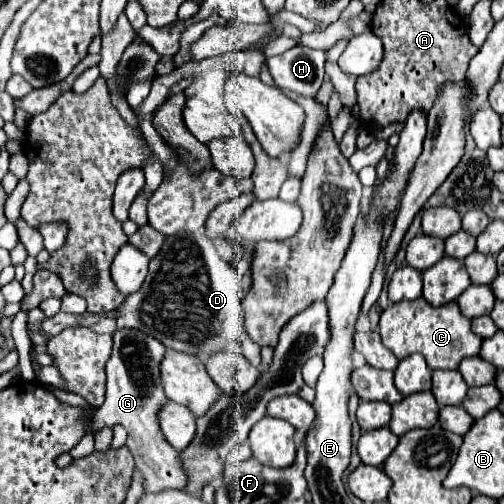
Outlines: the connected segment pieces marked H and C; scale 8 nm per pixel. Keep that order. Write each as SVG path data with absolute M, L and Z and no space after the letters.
M294 46L280 56L268 58L266 64L278 86L302 96L316 96L324 80L324 58L322 50Z
M424 298L390 304L380 316L378 332L382 336L382 344L388 346L396 358L402 360L420 352L432 370L456 370L464 358L478 356L482 346L482 338L470 330L470 320L462 316L456 302L438 308L430 306Z

